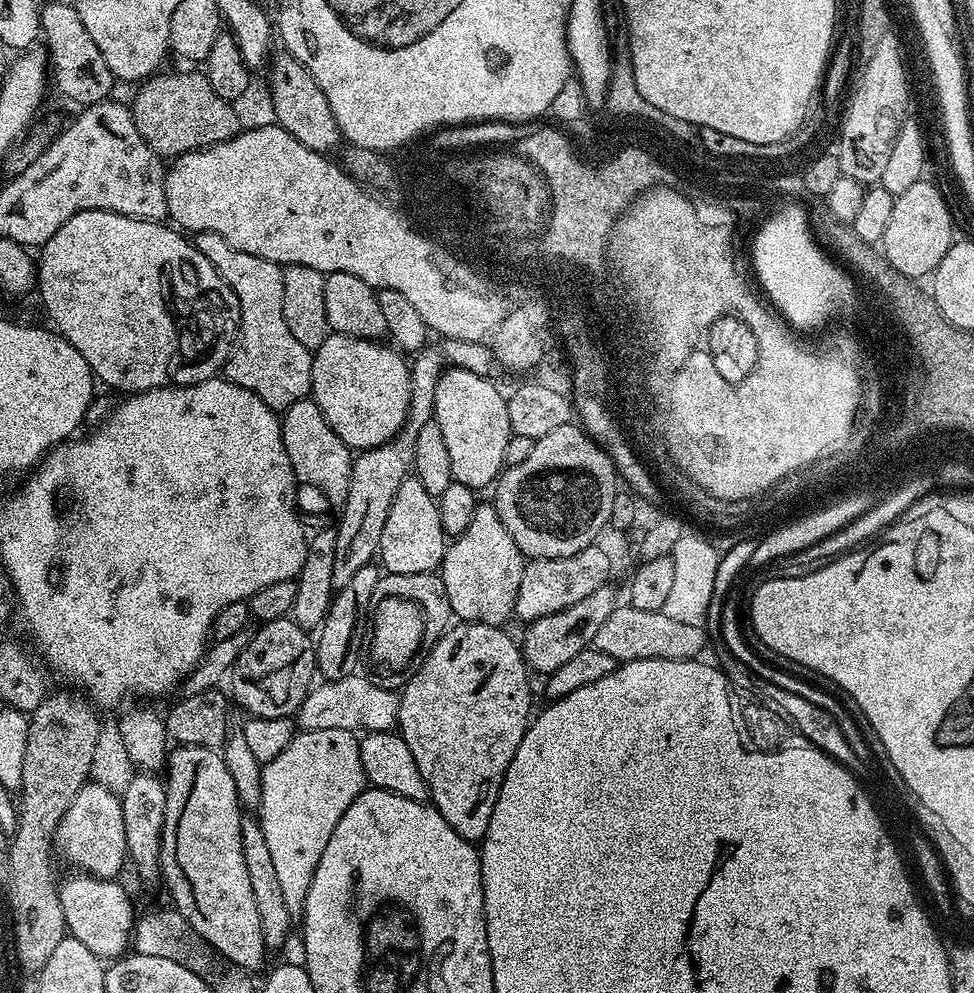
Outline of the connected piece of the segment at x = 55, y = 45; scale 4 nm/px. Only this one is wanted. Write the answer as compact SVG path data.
M50 2L43 5L40 8L40 29L42 40L45 40L43 43L49 57L54 88L56 86L57 90L78 105L78 108L100 104L111 97L111 90L116 86L115 77L71 3Z

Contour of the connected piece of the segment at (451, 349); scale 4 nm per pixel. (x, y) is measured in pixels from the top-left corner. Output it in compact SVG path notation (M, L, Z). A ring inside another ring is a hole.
M441 339L439 343L440 348L425 346L411 357L410 406L400 432L382 446L363 449L352 461L346 502L338 512L340 524L335 525L333 589L339 590L346 586L346 582L350 582L354 574L365 571L369 567L368 563L377 555L382 526L386 526L386 514L390 514L394 494L398 494L398 486L402 486L402 482L407 480L413 471L414 442L418 438L418 430L422 430L422 426L426 426L426 422L433 419L436 406L434 394L445 368L465 368L479 376L488 376L488 367L493 367L493 357L483 343L446 339Z

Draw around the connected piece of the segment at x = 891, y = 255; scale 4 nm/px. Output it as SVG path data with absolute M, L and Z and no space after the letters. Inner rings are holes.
M928 178L914 182L902 194L895 196L894 211L890 213L890 223L886 226L886 234L882 241L882 253L890 266L902 275L913 278L931 277L938 262L946 258L946 250L954 242L952 236L952 212L940 193L936 184L931 184Z

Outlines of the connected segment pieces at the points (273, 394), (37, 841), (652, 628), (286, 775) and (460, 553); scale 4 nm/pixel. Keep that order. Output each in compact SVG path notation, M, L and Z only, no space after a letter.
M213 232L195 233L194 243L196 249L222 274L222 278L234 290L234 294L240 303L240 327L238 329L238 339L233 347L222 369L223 379L234 382L262 398L266 406L270 406L273 412L283 414L294 402L309 399L312 390L312 357L313 349L302 346L294 334L290 334L290 326L286 326L286 318L282 314L282 278L284 273L281 265L270 262L261 256L246 254L242 250L234 250L226 238L222 238Z
M68 692L49 693L29 715L22 782L18 791L17 836L9 841L10 921L15 936L15 959L29 974L39 973L50 953L67 933L57 880L52 872L51 836L57 822L91 775L92 754L102 720L85 698Z
M629 604L617 605L617 608L611 612L609 618L606 618L604 625L601 625L594 636L593 647L602 650L603 653L610 654L618 662L627 662L630 660L693 660L703 655L702 650L707 649L708 638L705 627L698 627L684 624L681 621L667 617L663 610L648 611L639 610Z
M350 730L297 731L290 746L286 746L278 758L263 765L258 819L286 910L292 918L303 917L306 894L322 850L326 850L338 818L346 814L352 800L358 798L365 787L360 742L357 733Z
M477 503L469 526L455 537L444 549L444 561L438 569L441 582L444 583L446 598L452 607L452 615L457 621L469 624L507 625L508 619L513 619L518 598L518 586L522 586L522 570L526 557L518 550L514 538L510 538L510 530L502 526L495 507L491 503Z

